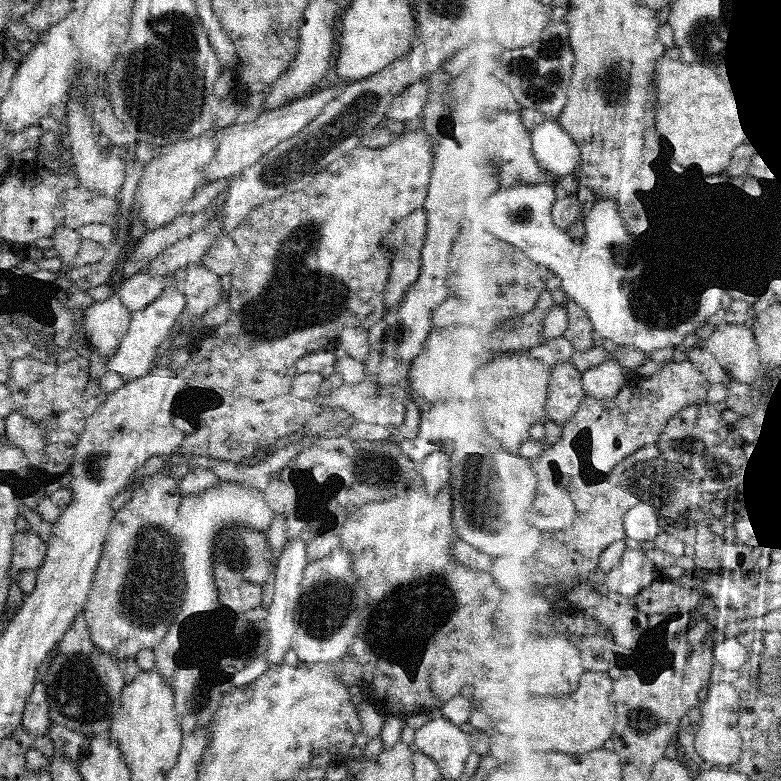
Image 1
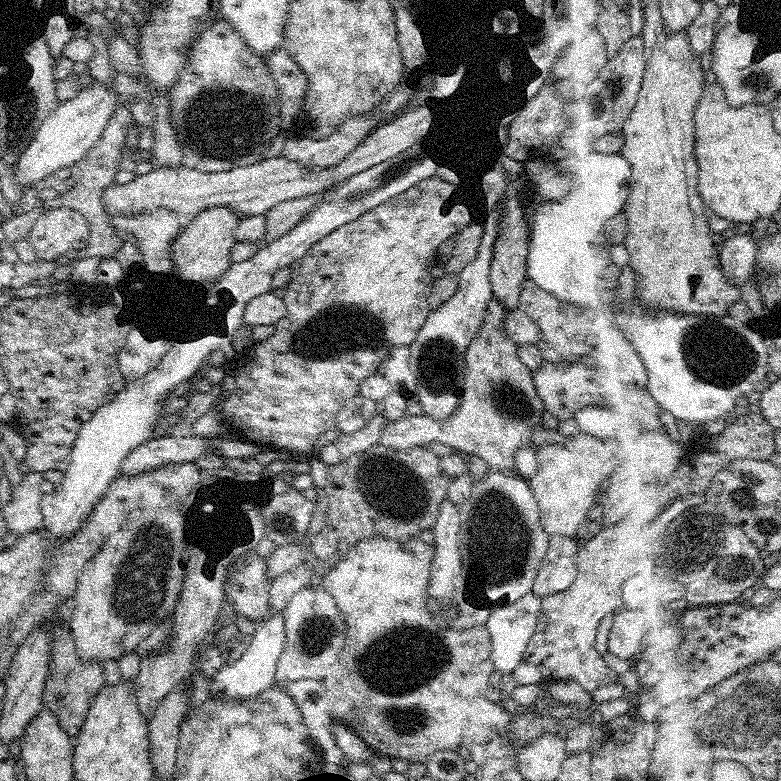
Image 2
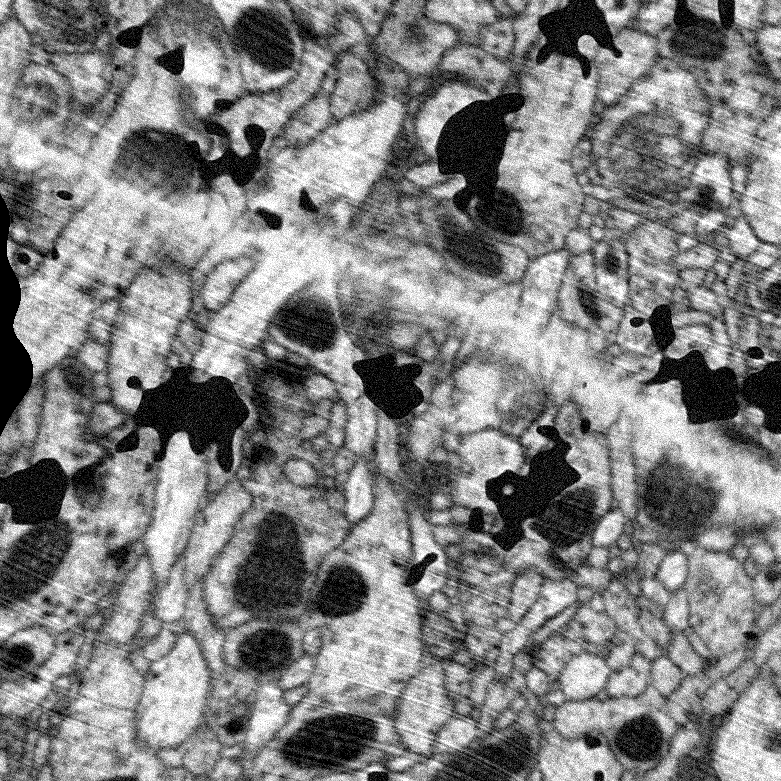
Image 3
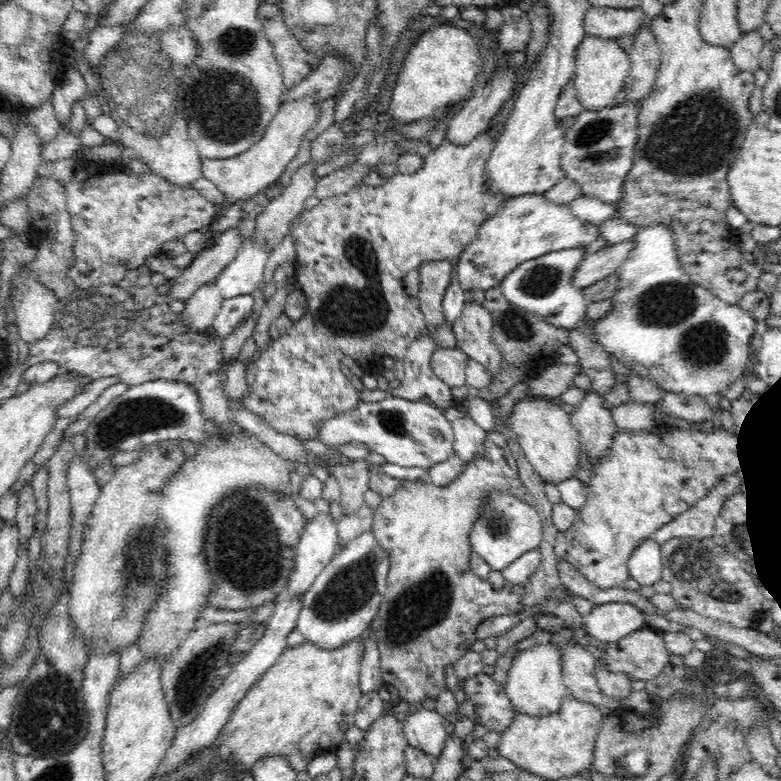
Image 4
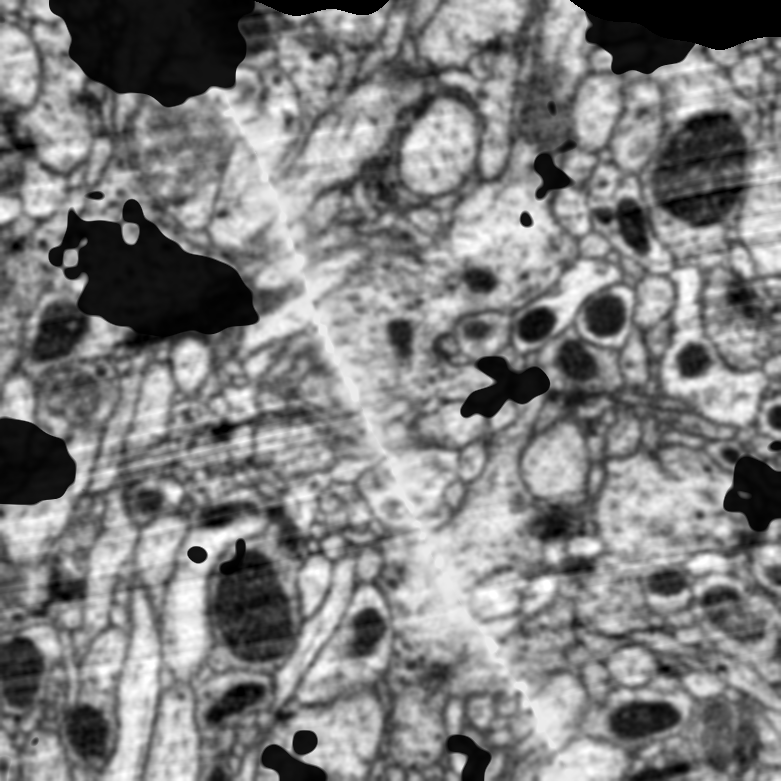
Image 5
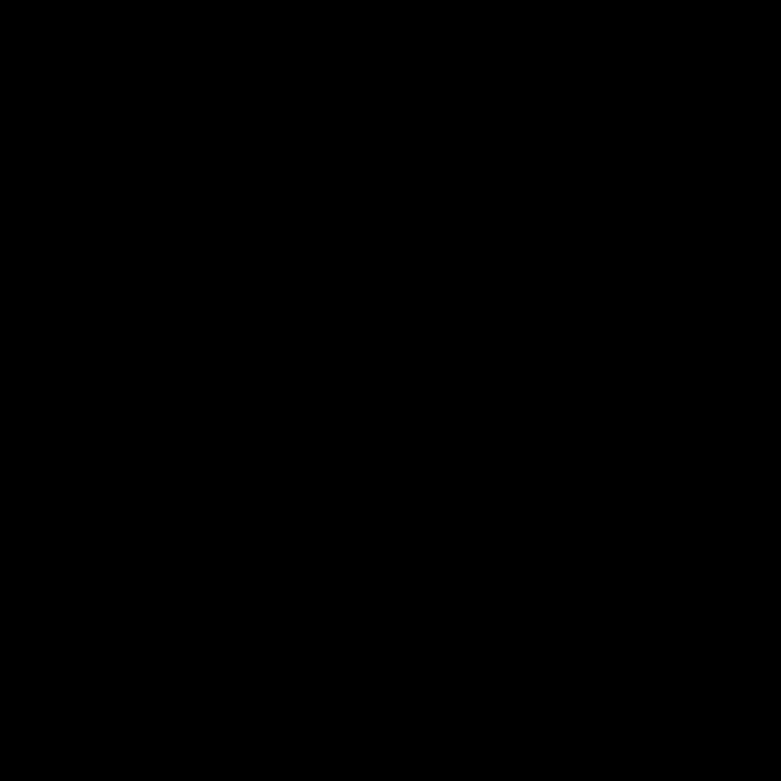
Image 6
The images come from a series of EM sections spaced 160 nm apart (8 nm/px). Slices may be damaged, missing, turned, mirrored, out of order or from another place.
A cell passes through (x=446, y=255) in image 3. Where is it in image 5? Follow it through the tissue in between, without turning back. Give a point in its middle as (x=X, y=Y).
(x=484, y=336)

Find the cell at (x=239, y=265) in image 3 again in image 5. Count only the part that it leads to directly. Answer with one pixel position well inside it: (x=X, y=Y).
(x=191, y=360)

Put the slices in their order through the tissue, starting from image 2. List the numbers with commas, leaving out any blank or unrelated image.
2, 1, 4, 5, 3

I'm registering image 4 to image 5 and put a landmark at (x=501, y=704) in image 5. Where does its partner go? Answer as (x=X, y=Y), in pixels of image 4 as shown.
(x=479, y=631)

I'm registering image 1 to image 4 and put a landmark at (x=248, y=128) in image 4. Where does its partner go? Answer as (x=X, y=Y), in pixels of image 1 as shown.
(x=188, y=114)

